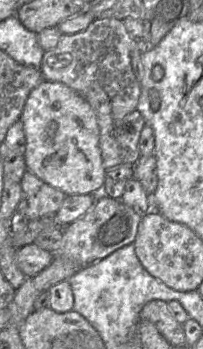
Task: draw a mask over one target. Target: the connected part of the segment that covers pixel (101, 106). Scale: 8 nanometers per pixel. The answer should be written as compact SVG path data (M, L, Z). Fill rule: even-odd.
M95 19L81 32L62 35L57 46L45 51L42 58L41 72L45 80L64 83L80 94L93 108L100 129L99 146L103 166L107 171L123 164L117 141L117 128L126 115L137 110L141 94L140 83L133 72L131 61L132 51L137 43L138 40L129 35L121 20Z

